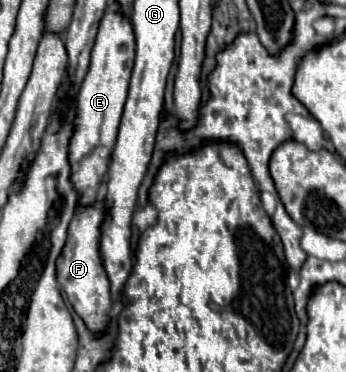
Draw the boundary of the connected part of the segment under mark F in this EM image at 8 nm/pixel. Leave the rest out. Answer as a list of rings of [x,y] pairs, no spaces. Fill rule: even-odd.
[[[105,198],[95,200],[89,206],[79,204],[73,214],[73,222],[69,224],[67,242],[57,258],[57,282],[65,290],[67,300],[71,302],[73,310],[85,320],[87,328],[93,332],[101,332],[107,326],[107,314],[111,310],[111,296],[109,296],[109,278],[105,274],[101,262],[101,222],[105,218]]]

